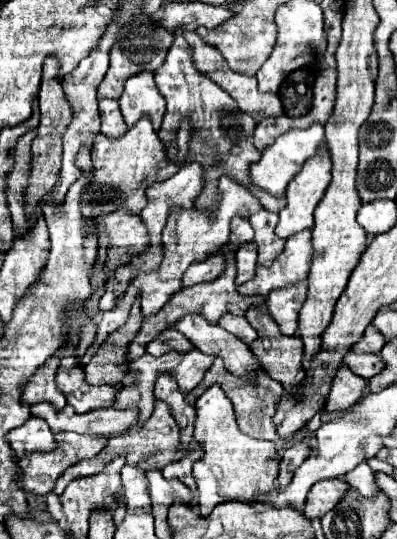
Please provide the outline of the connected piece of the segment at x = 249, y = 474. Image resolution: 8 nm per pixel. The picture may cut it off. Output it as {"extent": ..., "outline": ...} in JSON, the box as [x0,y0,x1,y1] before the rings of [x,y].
{"extent":[194,385,282,517],"outline":[[[212,385],[198,401],[196,401],[196,421],[194,421],[194,439],[200,441],[200,447],[204,451],[202,459],[194,465],[194,479],[198,483],[198,507],[200,515],[208,517],[212,509],[224,501],[240,501],[240,503],[254,503],[252,497],[256,493],[272,493],[276,489],[276,477],[278,477],[278,463],[282,455],[278,453],[276,445],[272,441],[260,441],[254,437],[244,435],[234,417],[232,403],[224,395],[224,391],[218,385]]]}

